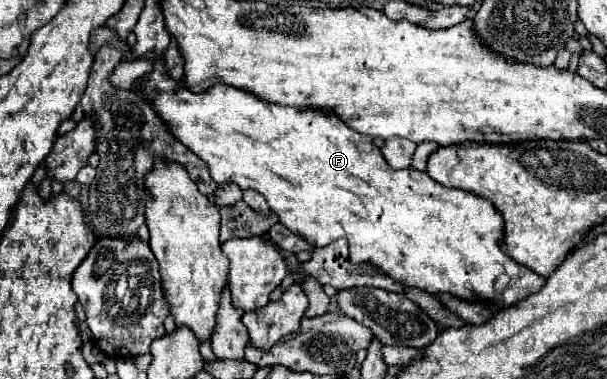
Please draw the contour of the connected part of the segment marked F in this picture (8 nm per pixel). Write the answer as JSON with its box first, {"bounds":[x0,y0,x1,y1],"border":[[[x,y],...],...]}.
{"bounds":[142,56,544,308],"border":[[[150,56],[154,70],[146,76],[142,76],[142,94],[152,102],[154,112],[162,118],[162,122],[166,124],[166,130],[180,140],[186,148],[190,148],[198,158],[202,158],[208,164],[210,176],[212,180],[222,186],[228,182],[234,182],[240,186],[240,190],[256,190],[260,192],[270,210],[280,218],[280,222],[294,234],[298,234],[300,238],[304,238],[308,244],[312,246],[328,246],[330,242],[338,240],[338,238],[346,238],[348,246],[350,246],[350,260],[354,264],[360,262],[370,262],[378,268],[382,268],[388,276],[392,276],[394,280],[406,284],[406,286],[414,286],[414,288],[422,288],[424,292],[430,294],[438,294],[438,292],[448,292],[452,296],[458,296],[462,300],[488,300],[492,302],[496,308],[506,308],[512,306],[514,302],[520,302],[522,298],[538,292],[544,286],[544,278],[538,276],[536,272],[532,272],[530,268],[518,264],[516,260],[512,260],[510,256],[506,256],[500,248],[500,240],[502,240],[502,216],[498,216],[496,208],[492,206],[490,200],[480,198],[476,194],[470,194],[466,190],[454,190],[454,188],[446,188],[442,184],[438,184],[436,180],[432,180],[426,172],[418,172],[414,168],[406,168],[406,170],[394,170],[386,164],[380,148],[372,142],[372,138],[362,136],[358,132],[354,132],[348,124],[342,124],[342,120],[338,120],[338,116],[334,116],[334,112],[330,110],[322,110],[322,108],[292,108],[292,106],[282,106],[282,104],[272,104],[272,102],[262,102],[258,96],[232,88],[228,84],[216,84],[212,88],[208,88],[202,94],[194,94],[186,88],[184,80],[180,80],[180,84],[174,86],[174,82],[166,76],[166,60],[164,56]]]}

